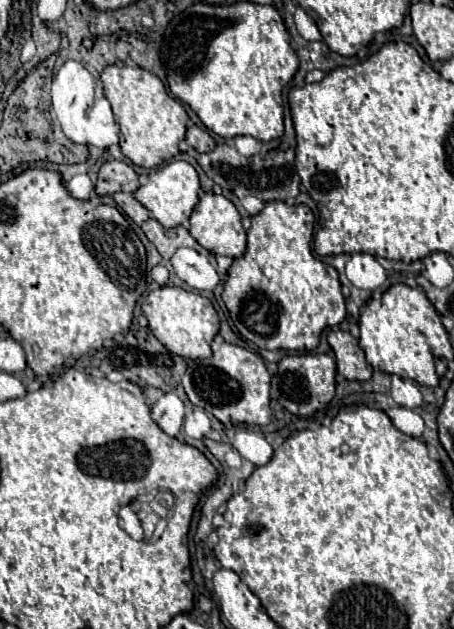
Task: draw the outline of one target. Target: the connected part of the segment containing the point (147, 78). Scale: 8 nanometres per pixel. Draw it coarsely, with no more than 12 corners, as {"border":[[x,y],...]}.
{"border":[[108,65],[104,95],[138,167],[178,153],[188,113],[142,67]]}

